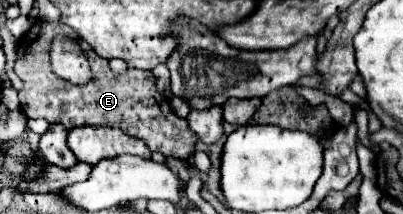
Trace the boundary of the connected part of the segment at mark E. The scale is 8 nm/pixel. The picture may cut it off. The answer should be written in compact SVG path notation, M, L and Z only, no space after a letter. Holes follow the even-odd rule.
M36 20L32 28L18 40L16 76L24 82L20 90L20 104L28 118L46 118L50 124L62 124L66 130L76 126L110 126L120 128L128 136L140 138L150 150L158 150L168 158L190 158L196 144L196 134L190 132L186 120L176 116L166 98L156 90L152 72L128 70L124 76L114 74L104 58L92 62L94 80L86 86L74 86L58 78L50 70L50 44L56 36L58 24ZM66 88L66 92L64 92Z

